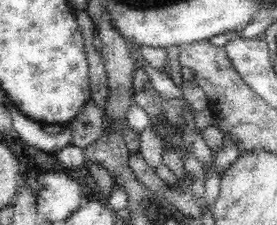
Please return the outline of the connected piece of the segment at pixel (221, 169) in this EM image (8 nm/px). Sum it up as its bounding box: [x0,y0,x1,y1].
[202,131,246,182]

